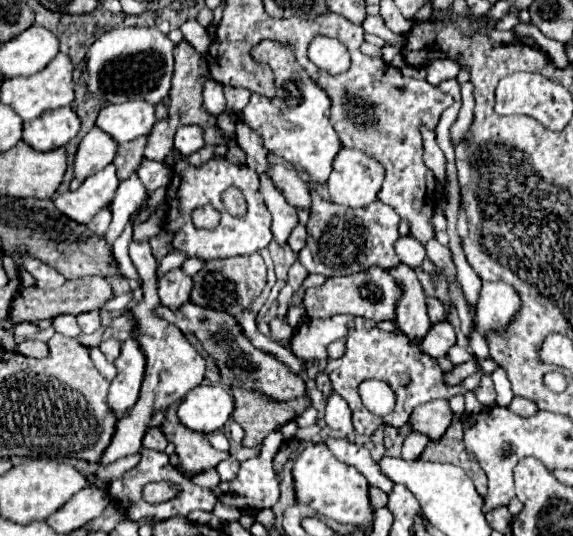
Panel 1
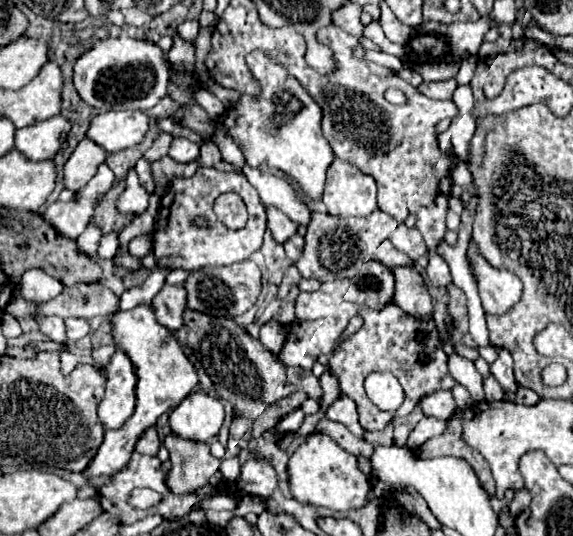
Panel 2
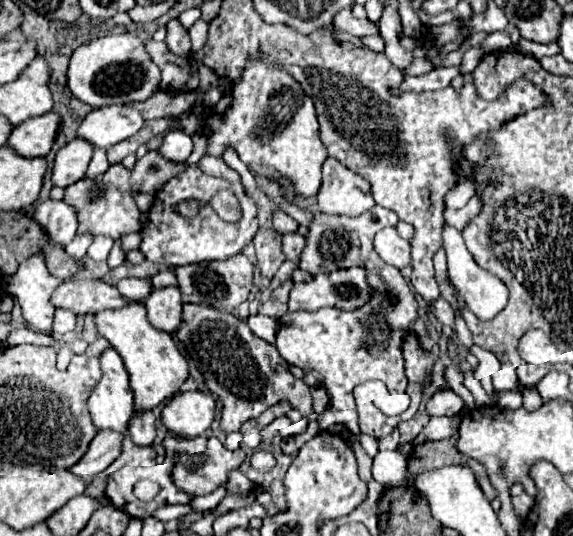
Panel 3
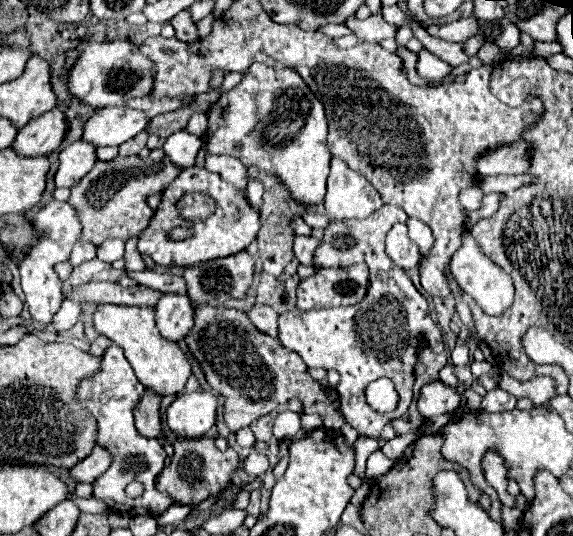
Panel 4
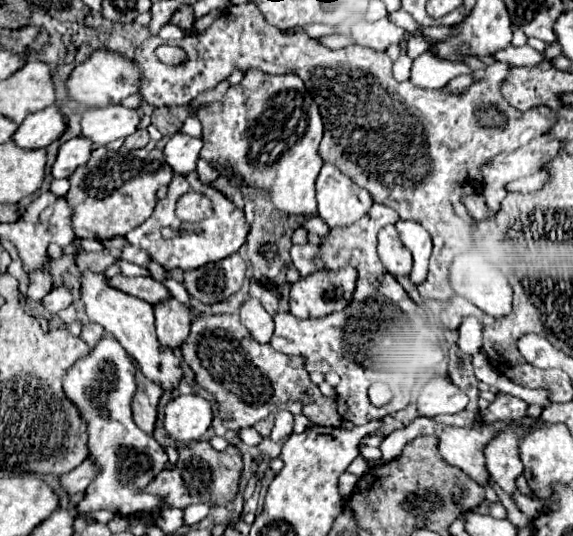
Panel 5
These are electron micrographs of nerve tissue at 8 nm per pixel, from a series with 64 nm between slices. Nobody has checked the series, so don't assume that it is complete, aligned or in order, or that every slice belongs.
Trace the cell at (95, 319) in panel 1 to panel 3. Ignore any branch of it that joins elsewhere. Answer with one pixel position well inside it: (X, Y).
(64, 322)

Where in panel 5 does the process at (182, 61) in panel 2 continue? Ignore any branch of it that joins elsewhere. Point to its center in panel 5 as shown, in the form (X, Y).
(185, 18)

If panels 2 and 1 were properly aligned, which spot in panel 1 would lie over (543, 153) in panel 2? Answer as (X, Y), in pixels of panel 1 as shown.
(539, 160)

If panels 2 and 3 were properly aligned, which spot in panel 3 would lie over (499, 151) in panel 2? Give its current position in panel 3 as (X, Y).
(487, 160)

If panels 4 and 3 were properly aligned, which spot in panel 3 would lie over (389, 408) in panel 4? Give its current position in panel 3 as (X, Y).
(397, 406)

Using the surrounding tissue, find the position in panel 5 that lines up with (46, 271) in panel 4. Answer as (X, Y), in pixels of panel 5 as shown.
(45, 253)

